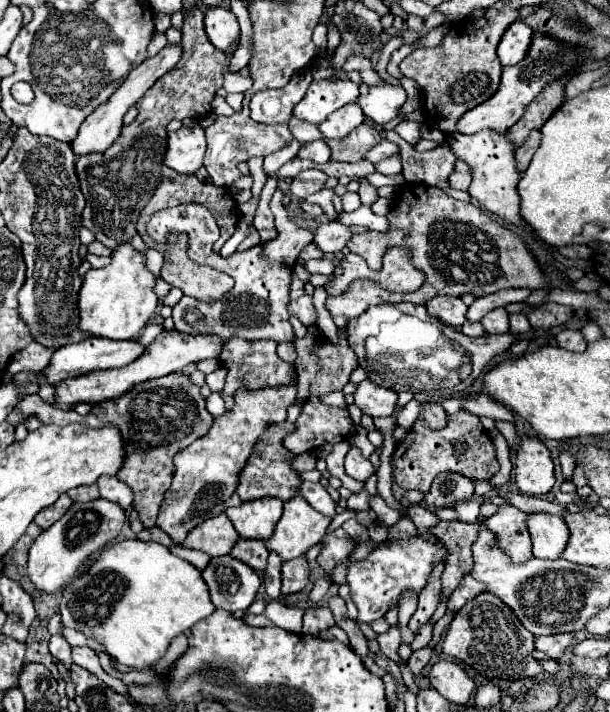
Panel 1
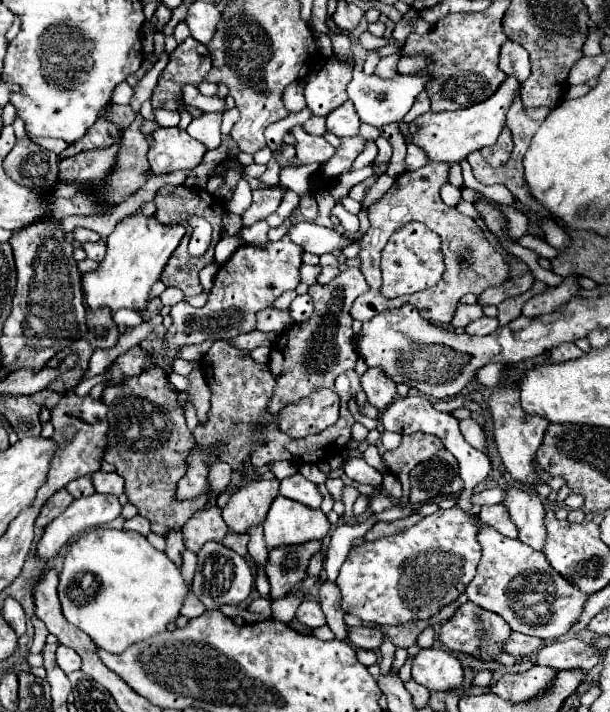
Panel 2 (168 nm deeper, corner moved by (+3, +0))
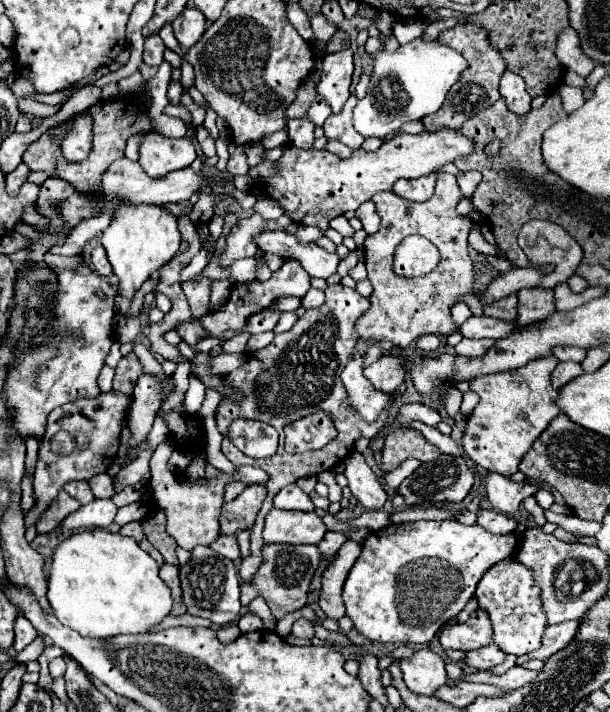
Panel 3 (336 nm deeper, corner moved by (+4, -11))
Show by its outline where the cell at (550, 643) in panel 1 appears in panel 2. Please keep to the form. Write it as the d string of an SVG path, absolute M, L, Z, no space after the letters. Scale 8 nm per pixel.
M510 633L508 641L502 645L502 651L520 659L524 655L536 653L542 645L544 645L544 641L540 641L538 637L528 637L528 635L522 635L522 633Z

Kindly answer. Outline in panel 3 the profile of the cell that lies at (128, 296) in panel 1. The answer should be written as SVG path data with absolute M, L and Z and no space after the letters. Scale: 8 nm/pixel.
M143 206L143 208L123 208L119 216L115 216L107 230L101 234L101 244L107 250L107 258L113 266L113 274L119 278L117 296L115 296L115 314L123 316L129 312L137 290L151 278L155 270L165 266L177 252L181 244L181 236L177 230L177 218L161 210L159 206Z

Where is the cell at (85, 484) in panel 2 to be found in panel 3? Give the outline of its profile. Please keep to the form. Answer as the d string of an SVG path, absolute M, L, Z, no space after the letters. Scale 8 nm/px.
M71 482L71 484L67 484L65 492L67 492L69 496L73 496L75 500L79 500L81 504L89 504L89 502L93 502L93 498L95 498L87 482Z

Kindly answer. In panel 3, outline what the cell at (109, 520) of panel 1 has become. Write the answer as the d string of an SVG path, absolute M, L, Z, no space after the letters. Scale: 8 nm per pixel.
M93 500L87 506L81 506L77 512L69 514L61 522L63 532L77 532L77 530L95 530L107 528L117 514L117 506L113 500Z

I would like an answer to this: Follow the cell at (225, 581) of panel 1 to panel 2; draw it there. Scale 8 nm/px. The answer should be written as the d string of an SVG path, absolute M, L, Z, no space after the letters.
M206 541L198 551L198 565L194 573L192 593L206 605L206 609L218 609L220 605L240 605L252 591L254 573L244 557L232 553L218 541Z

